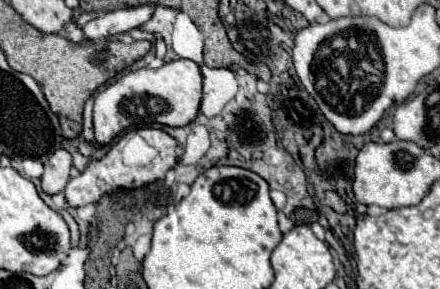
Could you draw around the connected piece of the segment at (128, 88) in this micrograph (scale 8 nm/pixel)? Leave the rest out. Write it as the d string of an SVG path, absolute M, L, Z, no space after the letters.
M190 59L164 63L160 69L136 69L102 89L94 99L94 135L100 145L110 143L128 127L144 127L162 123L168 127L184 127L192 123L200 111L202 73Z

